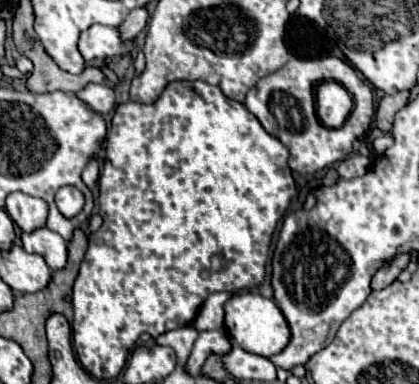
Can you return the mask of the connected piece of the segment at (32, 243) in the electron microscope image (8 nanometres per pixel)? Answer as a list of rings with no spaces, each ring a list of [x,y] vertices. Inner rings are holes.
[[[37,228],[33,232],[23,232],[21,234],[23,248],[27,252],[41,254],[51,270],[59,270],[67,262],[67,242],[57,234],[51,232],[49,228]]]

